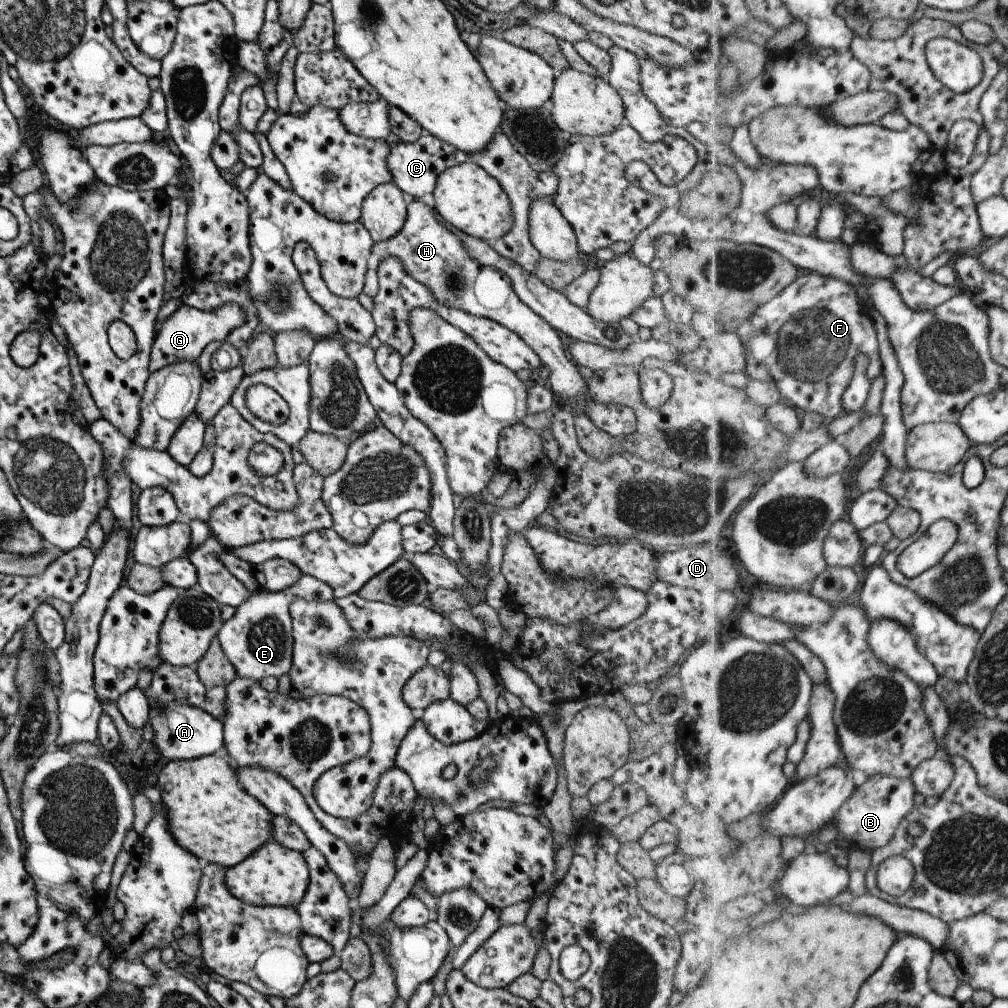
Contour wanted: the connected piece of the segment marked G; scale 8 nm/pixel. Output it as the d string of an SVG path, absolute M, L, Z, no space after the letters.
M235 302L222 303L219 307L206 311L182 303L176 311L160 324L151 348L149 371L154 374L168 365L181 361L198 362L199 356L207 344L216 342L216 340L222 343L231 340L233 330L241 327L246 321L245 310Z

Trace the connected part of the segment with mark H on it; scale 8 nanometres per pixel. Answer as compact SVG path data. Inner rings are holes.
M408 199L407 219L402 230L392 239L374 243L373 252L369 254L367 260L363 288L364 294L370 298L374 298L379 291L377 269L381 260L386 257L402 263L409 275L430 288L439 303L465 310L474 316L492 319L521 336L548 371L547 387L564 402L581 407L600 432L609 439L620 441L636 432L635 412L620 403L597 403L587 395L587 380L578 370L577 363L567 357L567 340L518 298L506 273L496 267L485 267L470 258L462 241L437 222L429 200Z

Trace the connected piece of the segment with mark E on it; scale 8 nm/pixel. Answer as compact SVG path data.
M302 575L291 587L281 591L260 591L250 595L217 632L223 653L233 664L237 676L261 681L266 677L280 678L288 674L293 663L293 620L289 606L296 599L307 602L331 600L333 590L310 575Z

